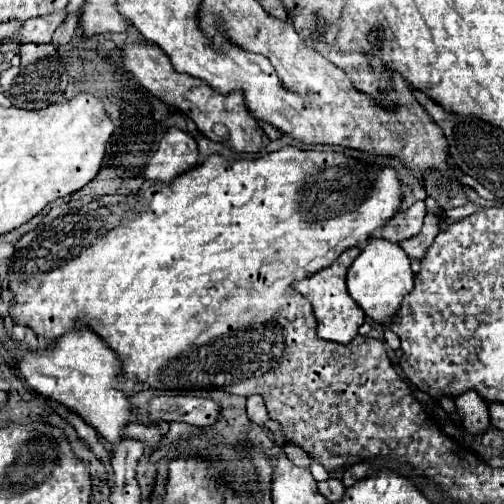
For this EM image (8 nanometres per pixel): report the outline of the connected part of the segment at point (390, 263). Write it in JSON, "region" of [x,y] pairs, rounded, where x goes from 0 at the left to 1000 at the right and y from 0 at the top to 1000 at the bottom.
{"region":[[[734,474],[718,502],[702,514],[690,534],[687,550],[690,581],[698,593],[718,609],[718,617],[754,641],[762,653],[774,653],[786,613],[794,609],[798,593],[821,573],[821,542],[813,534],[813,510],[790,482],[766,474]]]}

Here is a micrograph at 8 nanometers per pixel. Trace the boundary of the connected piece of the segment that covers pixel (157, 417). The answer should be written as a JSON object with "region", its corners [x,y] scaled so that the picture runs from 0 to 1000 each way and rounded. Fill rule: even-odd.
{"region":[[[306,788],[294,808],[302,835],[365,835],[413,847],[433,835],[437,804],[409,788]]]}

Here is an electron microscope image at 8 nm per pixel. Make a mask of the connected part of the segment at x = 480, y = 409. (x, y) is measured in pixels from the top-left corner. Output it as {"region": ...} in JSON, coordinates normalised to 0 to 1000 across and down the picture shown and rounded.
{"region":[[[921,776],[917,784],[901,788],[905,815],[913,823],[917,843],[933,859],[956,859],[972,847],[972,823],[968,823],[968,800],[944,780],[944,776]]]}

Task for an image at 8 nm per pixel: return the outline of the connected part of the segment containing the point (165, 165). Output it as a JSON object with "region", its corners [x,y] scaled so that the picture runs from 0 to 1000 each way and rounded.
{"region":[[[341,252],[341,256],[333,256],[333,260],[325,264],[325,272],[321,272],[321,280],[317,280],[317,288],[313,288],[313,300],[302,308],[302,315],[298,315],[298,323],[290,327],[282,351],[286,351],[290,359],[341,363],[353,347],[361,347],[365,339],[373,339],[373,335],[381,335],[381,331],[389,331],[389,327],[393,327],[393,288],[389,288],[389,280],[381,276],[377,264]]]}

